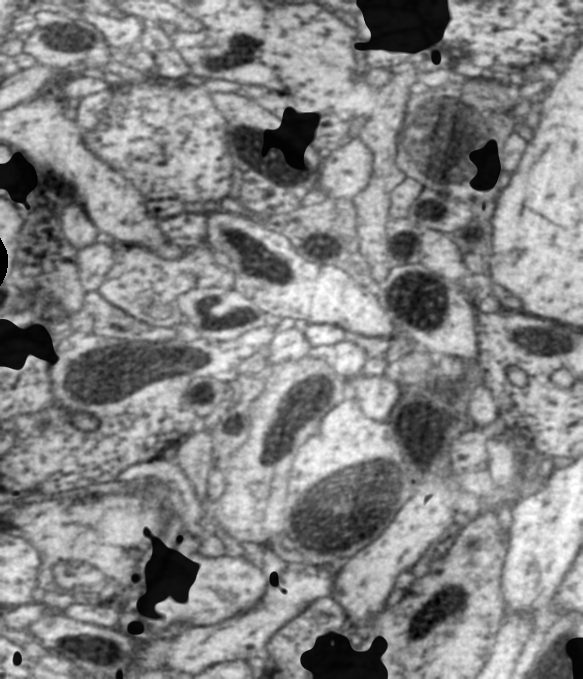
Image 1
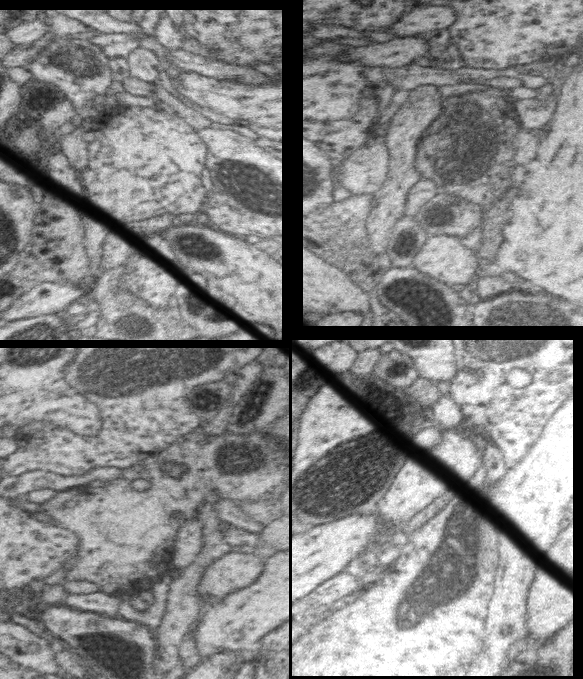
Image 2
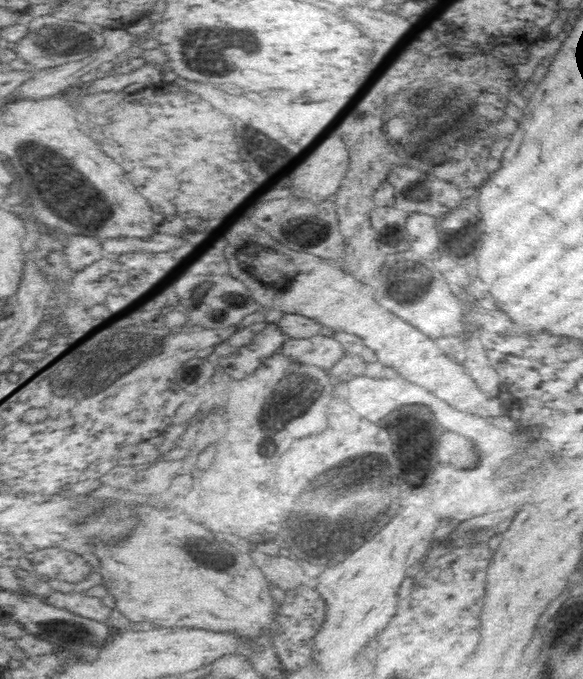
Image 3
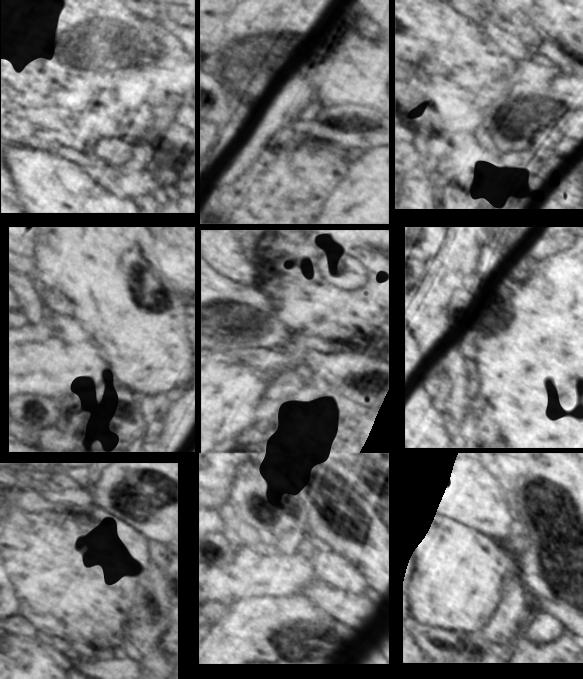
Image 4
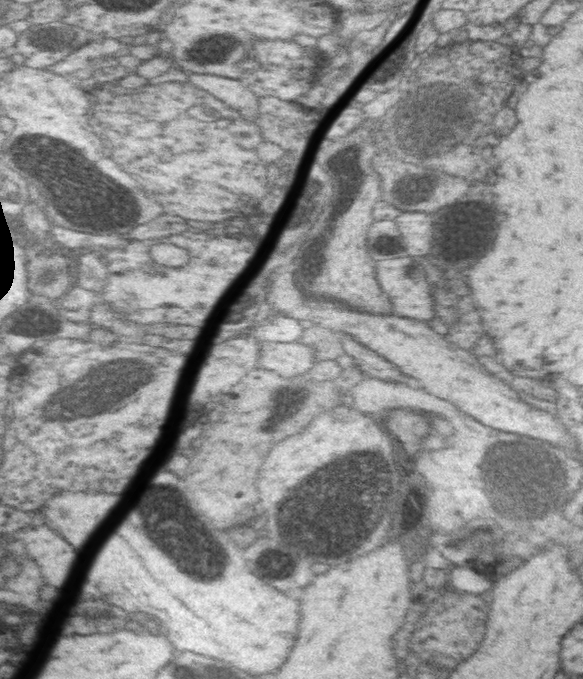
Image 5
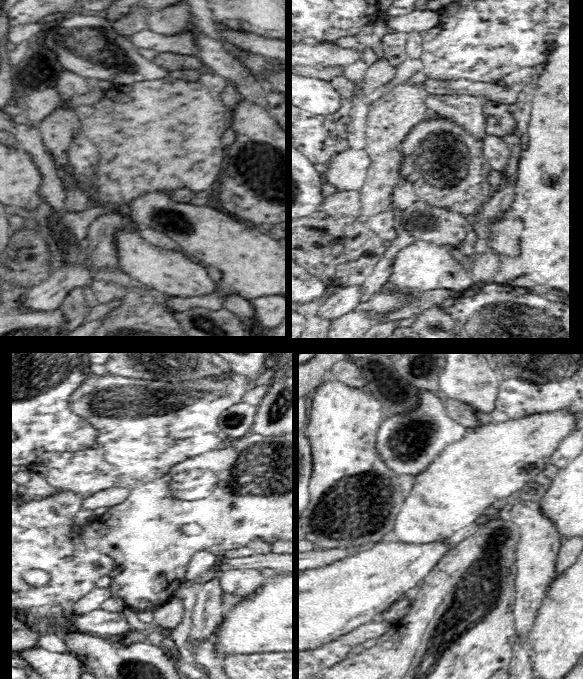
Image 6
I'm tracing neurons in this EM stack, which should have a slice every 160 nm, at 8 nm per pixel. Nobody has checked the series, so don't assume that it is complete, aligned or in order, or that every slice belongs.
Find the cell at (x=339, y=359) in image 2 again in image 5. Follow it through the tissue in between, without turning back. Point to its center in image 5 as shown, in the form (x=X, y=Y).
(x=290, y=360)

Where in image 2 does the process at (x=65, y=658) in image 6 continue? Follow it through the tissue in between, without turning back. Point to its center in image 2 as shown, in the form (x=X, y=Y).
(x=21, y=645)

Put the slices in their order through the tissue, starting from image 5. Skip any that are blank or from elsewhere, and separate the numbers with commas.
5, 4, 3, 1, 2, 6

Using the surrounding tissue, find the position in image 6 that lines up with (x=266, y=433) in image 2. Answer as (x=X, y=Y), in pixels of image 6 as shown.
(x=279, y=445)

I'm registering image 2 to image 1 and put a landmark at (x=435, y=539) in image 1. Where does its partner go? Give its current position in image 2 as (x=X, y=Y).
(x=431, y=506)

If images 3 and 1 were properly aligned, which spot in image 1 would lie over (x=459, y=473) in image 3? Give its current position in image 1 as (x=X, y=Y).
(x=463, y=478)

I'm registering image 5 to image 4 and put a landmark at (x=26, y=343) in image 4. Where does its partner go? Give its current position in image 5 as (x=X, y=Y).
(x=101, y=644)

